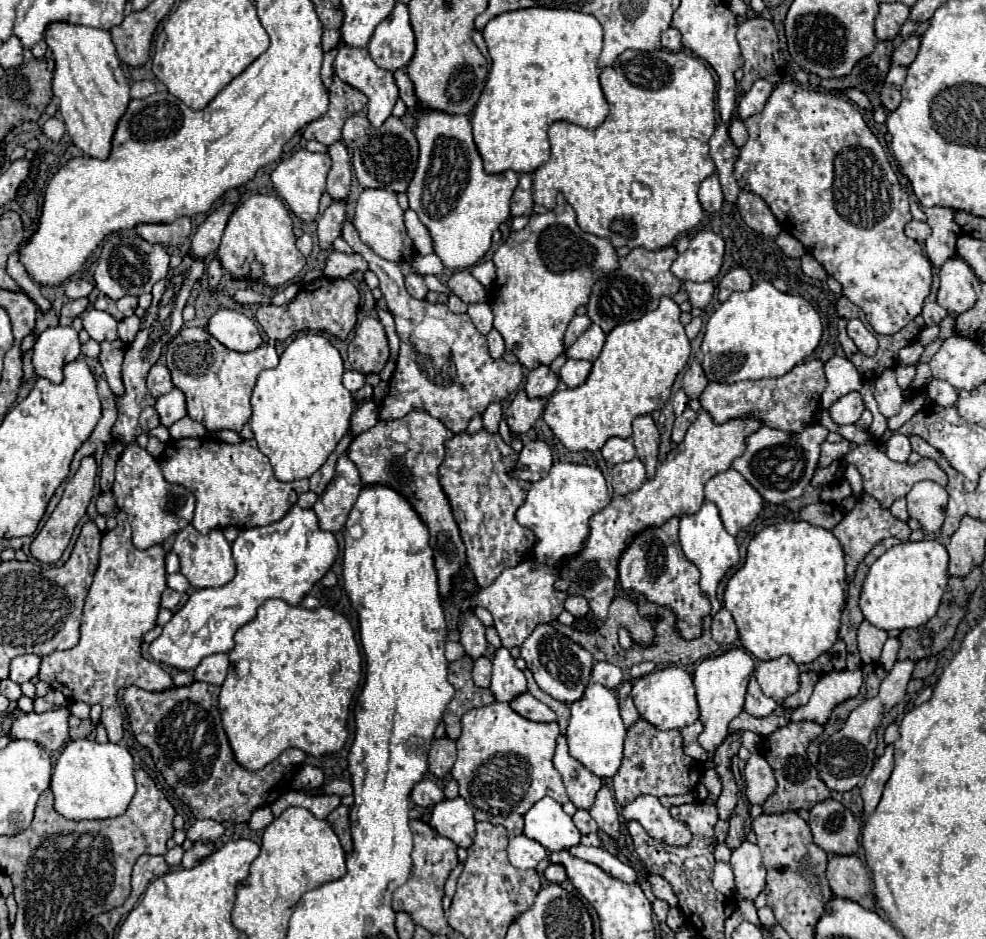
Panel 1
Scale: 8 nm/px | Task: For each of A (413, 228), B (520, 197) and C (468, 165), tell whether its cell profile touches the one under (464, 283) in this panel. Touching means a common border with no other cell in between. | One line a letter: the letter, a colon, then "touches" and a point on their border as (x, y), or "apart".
A: apart
B: apart
C: touches (462, 269)

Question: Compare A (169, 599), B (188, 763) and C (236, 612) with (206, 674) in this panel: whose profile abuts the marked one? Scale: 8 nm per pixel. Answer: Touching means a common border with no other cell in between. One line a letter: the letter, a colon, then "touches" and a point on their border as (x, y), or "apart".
A: apart
B: touches (208, 683)
C: touches (209, 655)

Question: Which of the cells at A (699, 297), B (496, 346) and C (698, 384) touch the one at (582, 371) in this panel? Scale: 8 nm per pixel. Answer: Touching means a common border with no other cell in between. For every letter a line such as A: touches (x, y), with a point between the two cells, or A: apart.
A: apart
B: apart
C: apart

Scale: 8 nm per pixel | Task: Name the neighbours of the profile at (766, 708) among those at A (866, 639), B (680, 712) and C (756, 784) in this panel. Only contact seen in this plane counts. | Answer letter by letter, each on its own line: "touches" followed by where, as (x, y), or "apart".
A: apart
B: apart
C: apart

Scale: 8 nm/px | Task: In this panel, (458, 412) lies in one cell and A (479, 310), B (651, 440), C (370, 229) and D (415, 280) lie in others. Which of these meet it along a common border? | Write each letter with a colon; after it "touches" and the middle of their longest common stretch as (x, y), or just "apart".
A: touches (474, 324)
B: apart
C: touches (370, 247)
D: touches (409, 293)

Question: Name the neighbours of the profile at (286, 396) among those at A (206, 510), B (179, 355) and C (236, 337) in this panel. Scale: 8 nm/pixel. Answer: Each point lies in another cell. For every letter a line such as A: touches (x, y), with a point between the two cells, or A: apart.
A: touches (273, 468)
B: touches (255, 384)
C: apart

